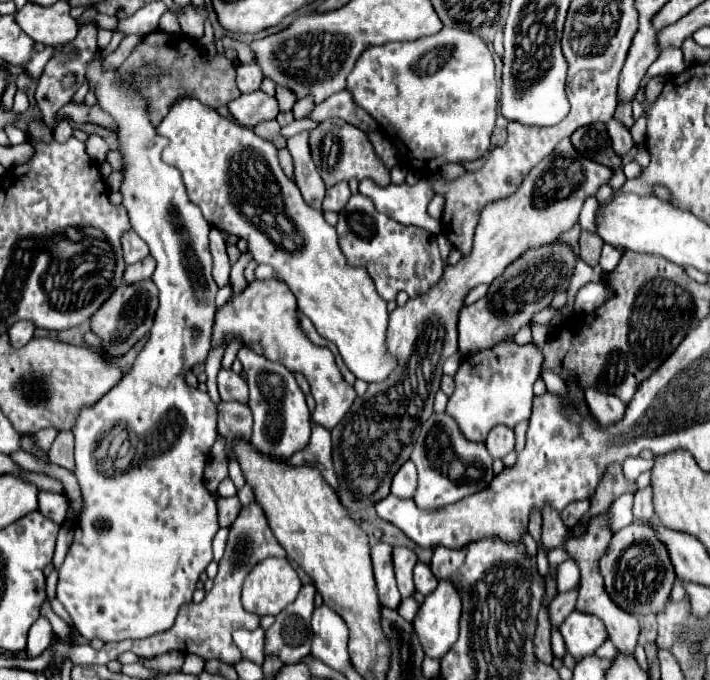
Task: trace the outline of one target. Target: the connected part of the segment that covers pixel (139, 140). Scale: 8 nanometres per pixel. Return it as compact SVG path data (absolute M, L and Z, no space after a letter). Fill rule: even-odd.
M97 48L93 60L89 62L85 78L89 82L89 88L95 90L97 104L117 124L115 138L119 152L123 154L121 204L127 208L133 230L147 242L149 252L157 262L151 280L159 288L159 308L155 314L155 324L131 372L127 372L123 380L95 406L83 408L73 428L75 476L81 486L83 512L79 516L79 526L67 550L65 562L59 568L57 598L69 612L75 628L83 638L119 642L127 638L147 638L157 632L169 630L177 618L179 608L185 602L191 602L201 572L213 560L211 540L219 530L219 520L217 504L203 482L203 468L209 456L209 448L213 446L217 436L217 410L207 394L185 384L185 372L207 358L213 314L217 310L215 296L219 286L211 274L213 262L207 240L211 226L201 216L201 210L185 194L181 172L161 160L161 152L167 140L165 136L155 132L147 98L133 82L135 72L119 74L117 68L107 70L103 50ZM193 326L201 328L199 338L193 336ZM117 426L123 426L137 436L169 432L169 448L155 454L153 458L147 458L143 464L125 470L123 474L113 472L113 476L105 476L105 468L101 468L101 472L97 468L97 444L101 442L101 438L105 438L105 432L109 432L109 428Z

